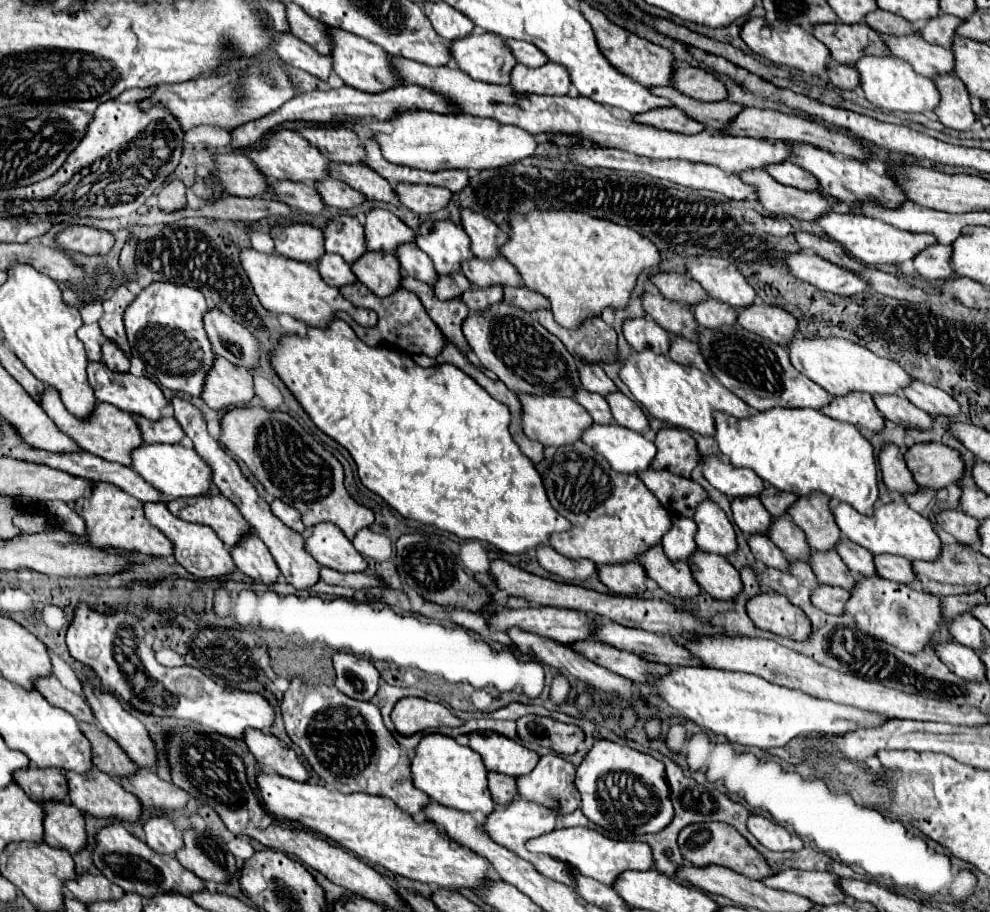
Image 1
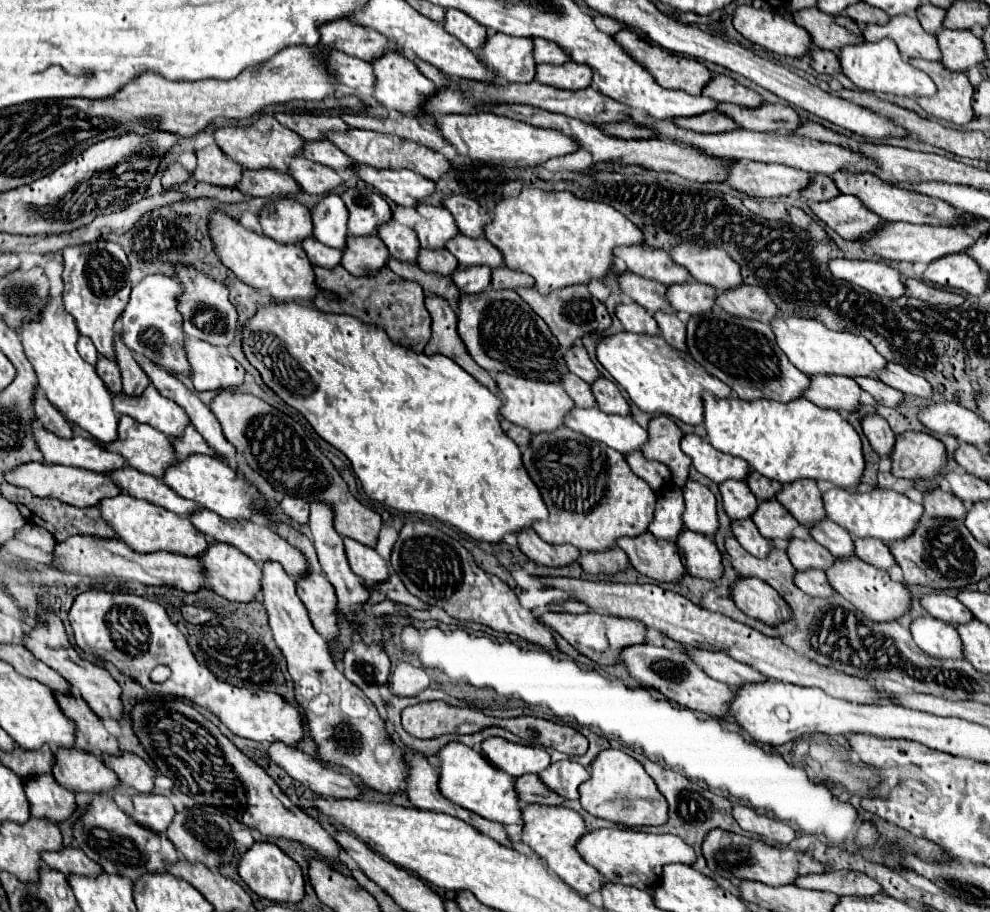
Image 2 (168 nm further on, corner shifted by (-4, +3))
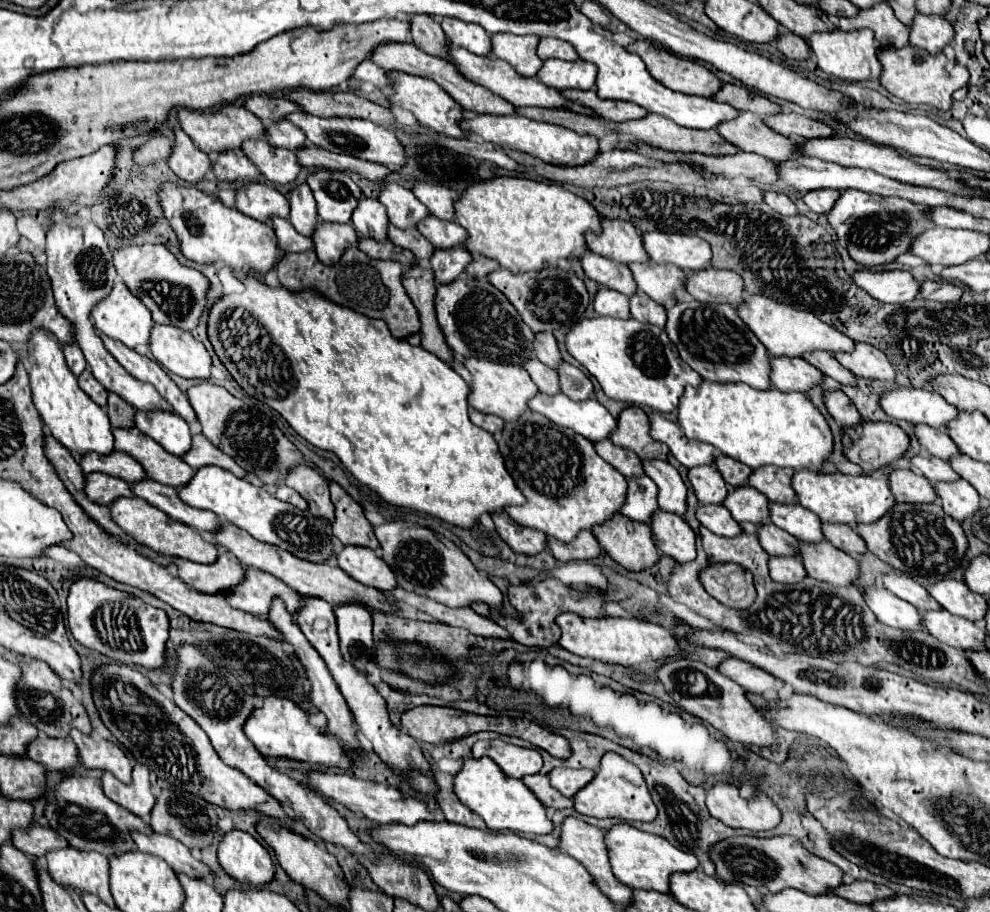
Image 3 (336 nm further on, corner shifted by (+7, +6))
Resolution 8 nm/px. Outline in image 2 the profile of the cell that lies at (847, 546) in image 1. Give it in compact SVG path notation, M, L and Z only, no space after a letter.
M822 520L820 526L814 526L810 530L812 538L816 542L820 542L824 548L828 548L832 552L832 556L836 558L854 558L854 538L844 530L840 528L838 524L834 524L832 520Z

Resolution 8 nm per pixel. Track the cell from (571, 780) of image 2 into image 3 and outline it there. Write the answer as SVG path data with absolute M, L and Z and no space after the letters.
M553 769L553 773L549 773L551 785L565 797L573 797L579 789L589 785L593 777L595 773L591 769Z

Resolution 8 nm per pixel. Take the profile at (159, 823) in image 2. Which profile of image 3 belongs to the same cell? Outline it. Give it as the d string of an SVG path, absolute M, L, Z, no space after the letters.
M139 761L133 763L131 783L127 783L127 785L121 783L113 773L107 773L107 771L103 771L101 783L103 783L105 795L111 801L123 805L125 809L129 809L131 813L135 813L139 817L151 813L151 807L155 805L155 797L149 787L149 771L143 763L139 763Z

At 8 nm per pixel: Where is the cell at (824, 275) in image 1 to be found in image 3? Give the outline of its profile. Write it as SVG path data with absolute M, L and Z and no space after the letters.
M857 271L853 275L855 285L867 291L881 303L907 303L919 295L921 283L909 271Z

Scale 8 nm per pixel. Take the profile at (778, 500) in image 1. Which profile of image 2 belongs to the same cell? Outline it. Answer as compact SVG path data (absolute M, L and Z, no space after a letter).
M750 472L746 482L758 500L772 500L782 490L780 482L768 480L766 476L760 476L758 472Z

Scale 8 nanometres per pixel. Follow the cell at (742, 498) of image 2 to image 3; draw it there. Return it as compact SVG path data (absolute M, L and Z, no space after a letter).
M711 465L689 469L689 481L699 503L705 503L705 505L723 503L723 499L729 493L729 487L725 485L721 473L717 473L717 469L713 469Z

